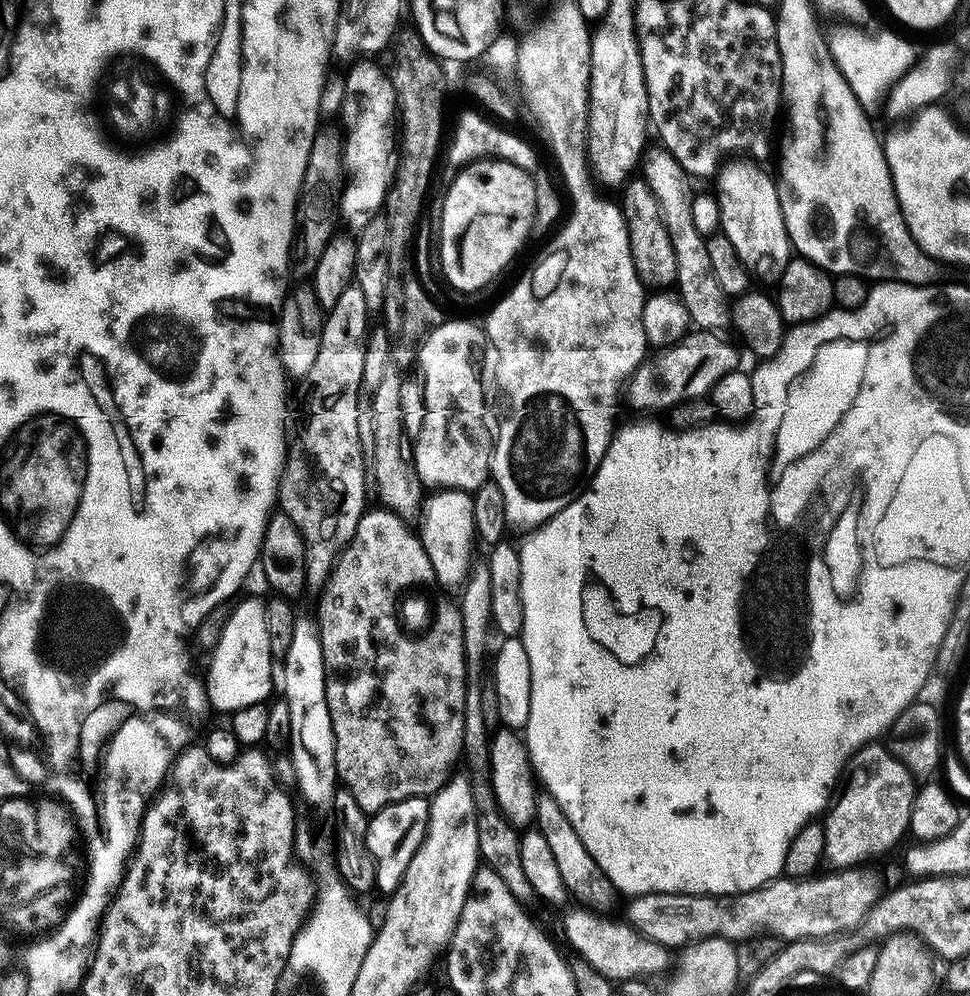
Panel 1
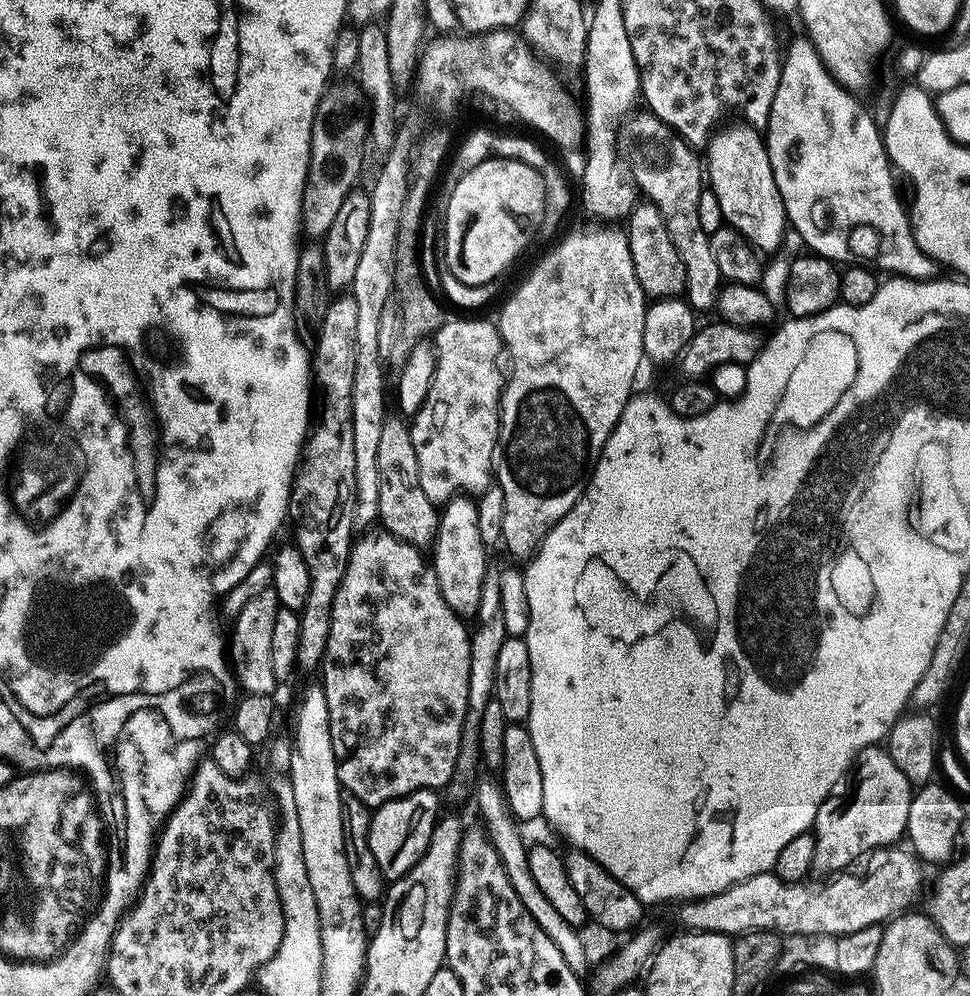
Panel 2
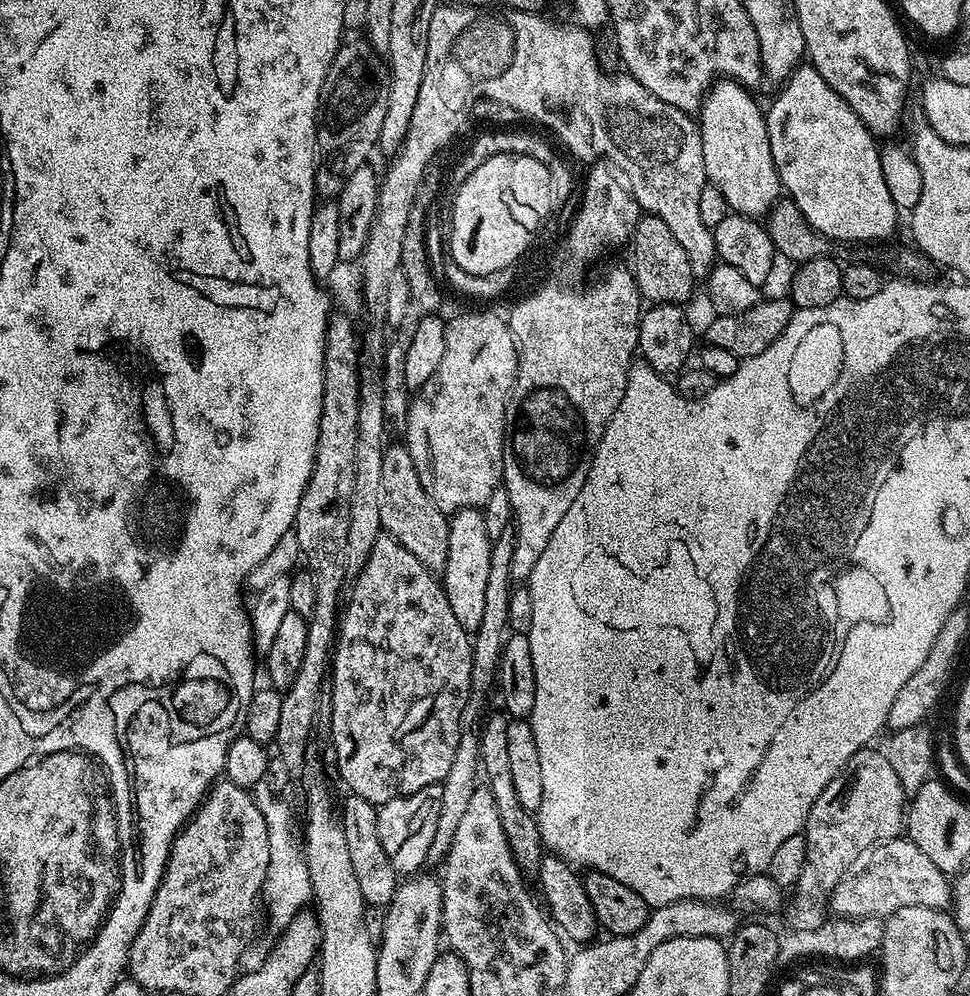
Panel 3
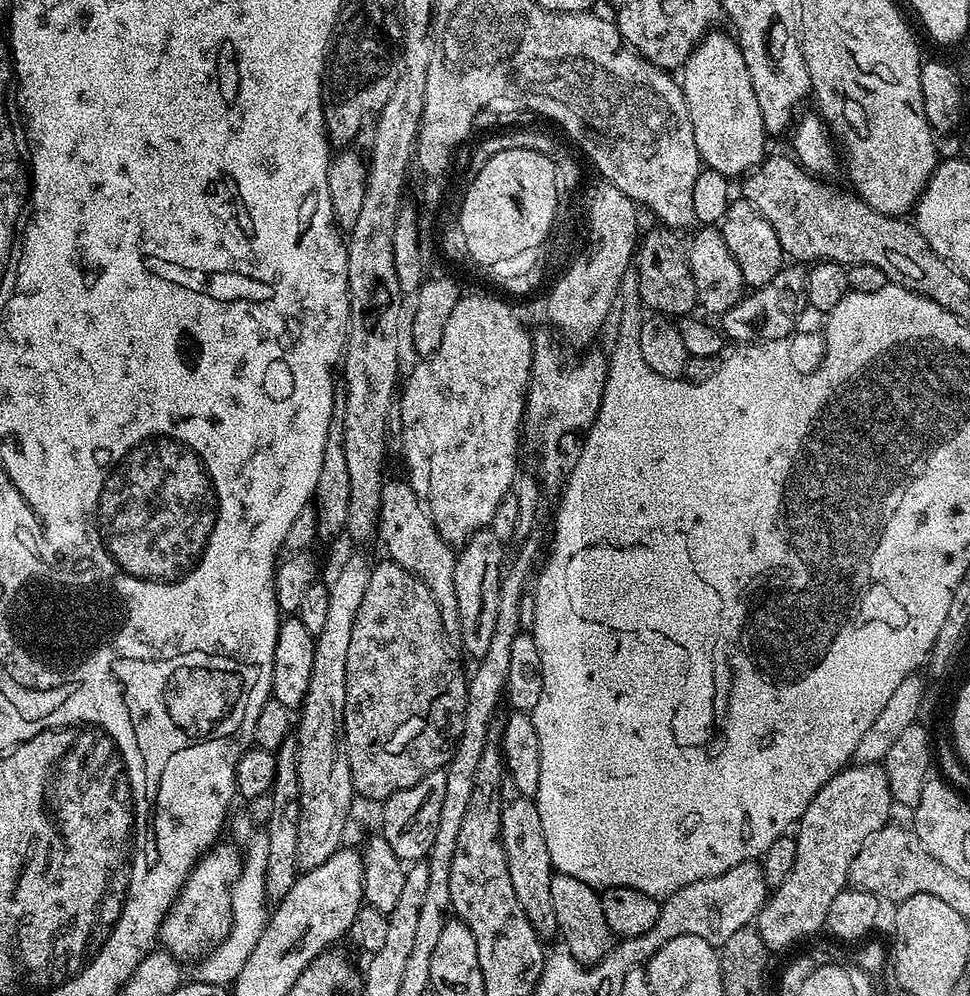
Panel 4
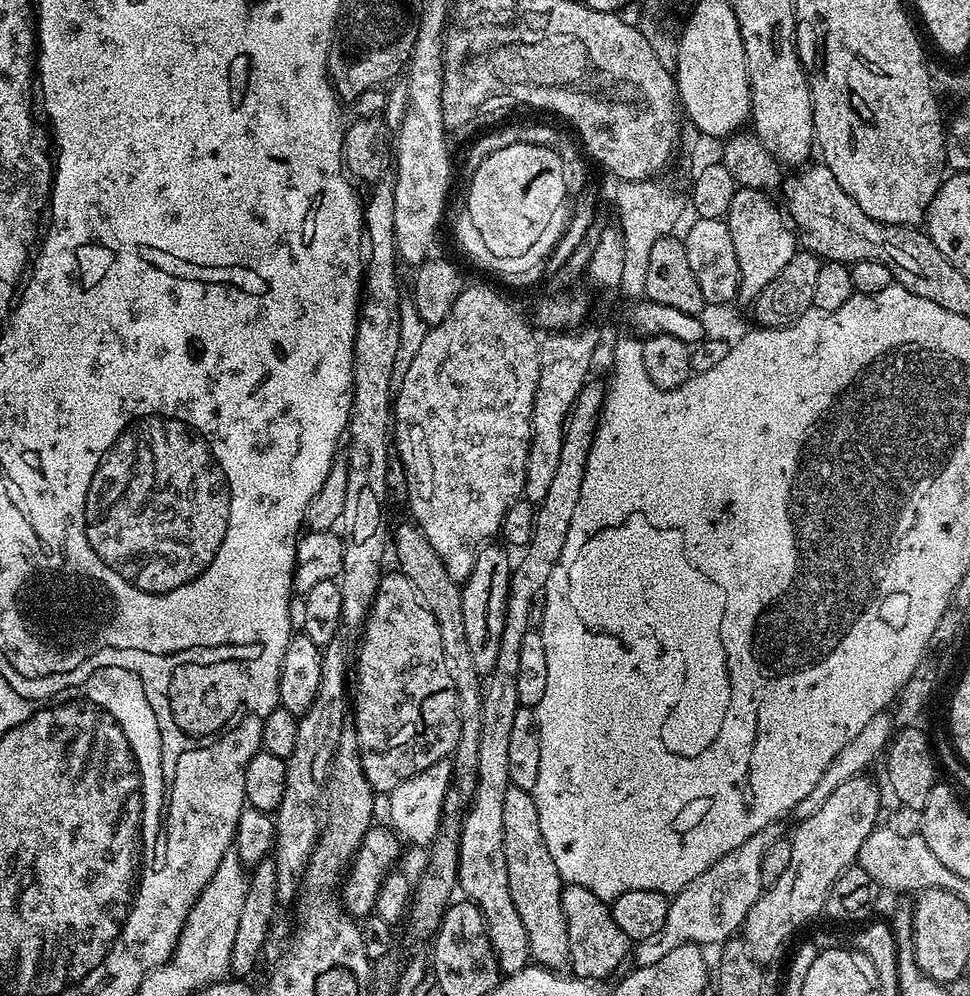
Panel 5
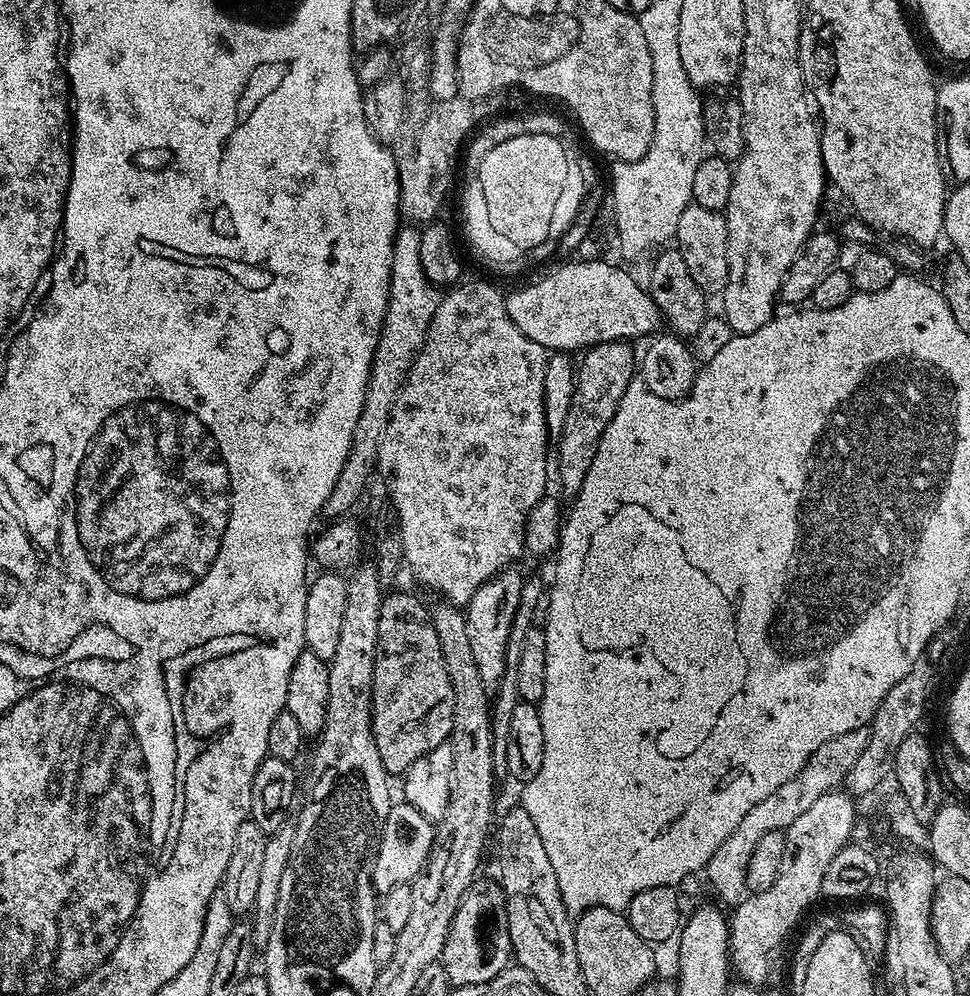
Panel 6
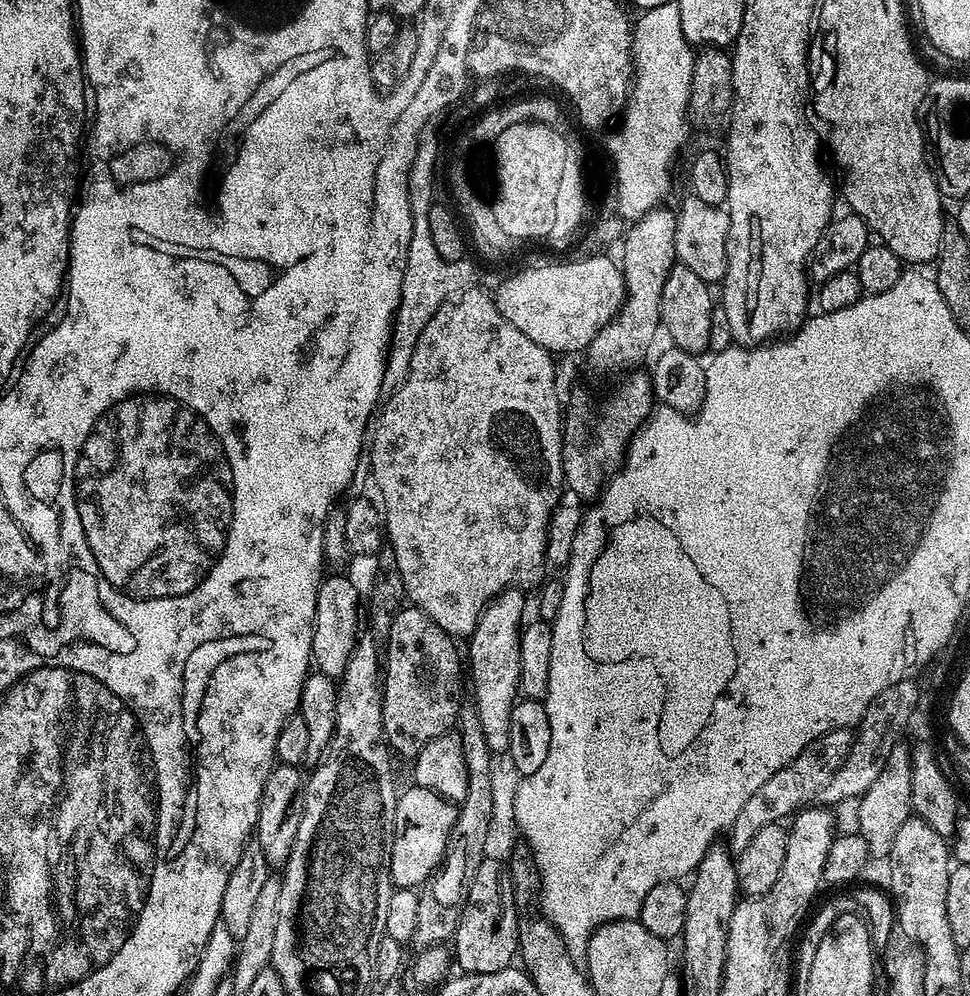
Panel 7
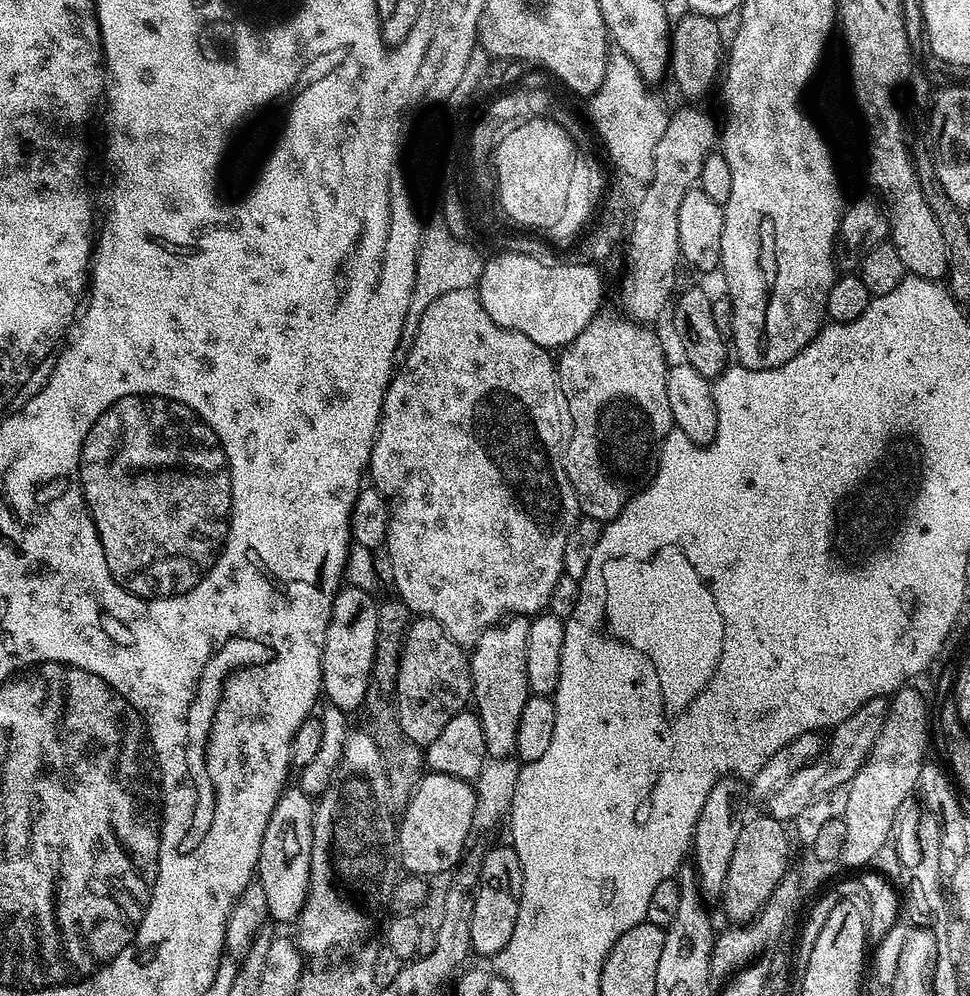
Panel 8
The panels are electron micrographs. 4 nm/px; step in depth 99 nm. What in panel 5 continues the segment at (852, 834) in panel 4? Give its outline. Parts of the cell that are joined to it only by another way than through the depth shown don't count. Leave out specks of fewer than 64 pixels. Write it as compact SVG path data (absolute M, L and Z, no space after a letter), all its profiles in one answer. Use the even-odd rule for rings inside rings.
M867 775L842 782L826 802L810 818L799 821L796 833L790 836L790 866L778 882L774 882L750 906L742 929L742 939L752 951L752 957L762 966L780 952L780 947L803 926L823 913L826 894L843 872L857 863L862 842L877 827L880 816L880 792L868 781Z

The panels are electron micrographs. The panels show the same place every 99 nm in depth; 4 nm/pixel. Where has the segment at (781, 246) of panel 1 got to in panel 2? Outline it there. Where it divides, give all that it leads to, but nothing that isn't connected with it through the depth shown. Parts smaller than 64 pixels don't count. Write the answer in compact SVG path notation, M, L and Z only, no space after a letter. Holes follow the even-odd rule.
M750 126L717 131L706 149L706 180L722 206L724 223L738 230L757 253L776 252L784 240L786 217L768 157L765 137Z

